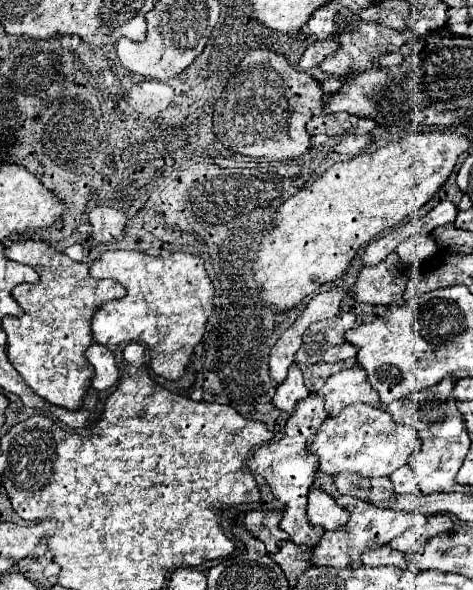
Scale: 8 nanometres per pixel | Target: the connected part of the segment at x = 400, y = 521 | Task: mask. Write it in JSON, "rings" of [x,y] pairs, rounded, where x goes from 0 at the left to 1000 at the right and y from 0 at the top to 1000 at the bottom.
{"rings":[[[753,846],[732,859],[740,866],[740,880],[723,900],[689,900],[677,914],[677,927],[660,934],[664,958],[693,958],[719,964],[753,964],[765,958],[763,941],[786,920],[825,920],[833,910],[850,907],[867,893],[888,893],[905,883],[905,876],[888,876],[888,869],[846,869],[820,859],[799,859],[786,853],[770,853]]]}

